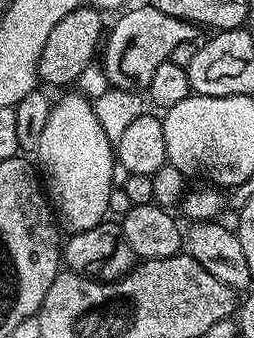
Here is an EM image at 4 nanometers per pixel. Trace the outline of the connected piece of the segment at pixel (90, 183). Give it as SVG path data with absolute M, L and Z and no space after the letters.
M73 92L62 93L65 95L50 105L47 128L43 128L35 158L47 183L47 197L56 217L64 225L66 222L70 231L76 232L95 228L106 221L109 197L113 194L115 146L100 127L92 101L81 94L69 93Z

